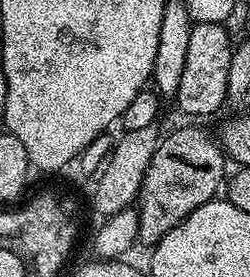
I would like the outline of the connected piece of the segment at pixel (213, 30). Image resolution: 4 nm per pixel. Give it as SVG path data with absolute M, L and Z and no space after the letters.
M199 21L193 26L188 42L188 55L180 79L176 104L190 117L210 117L221 105L227 104L228 67L234 54L225 24Z

